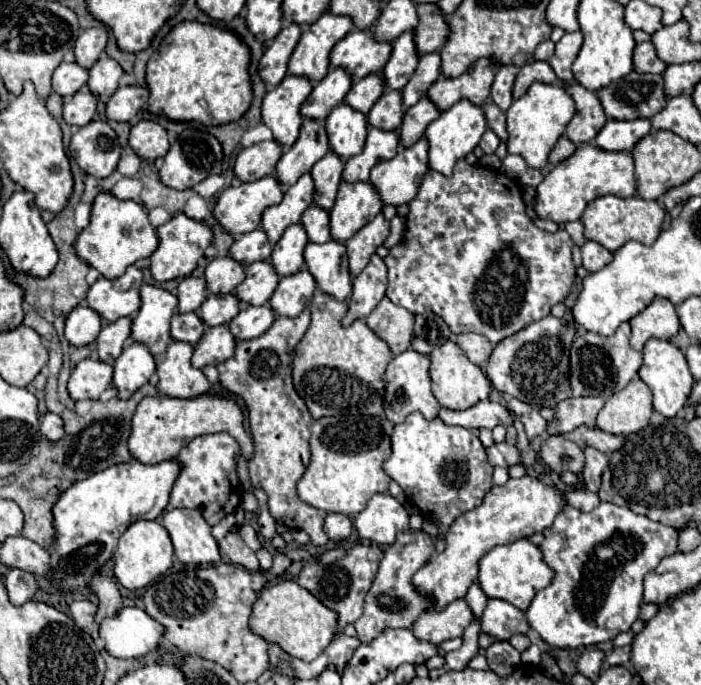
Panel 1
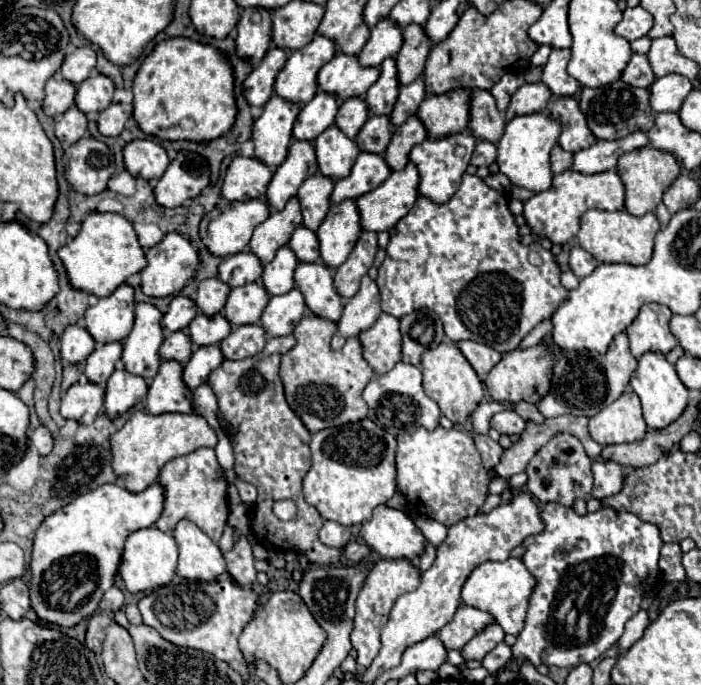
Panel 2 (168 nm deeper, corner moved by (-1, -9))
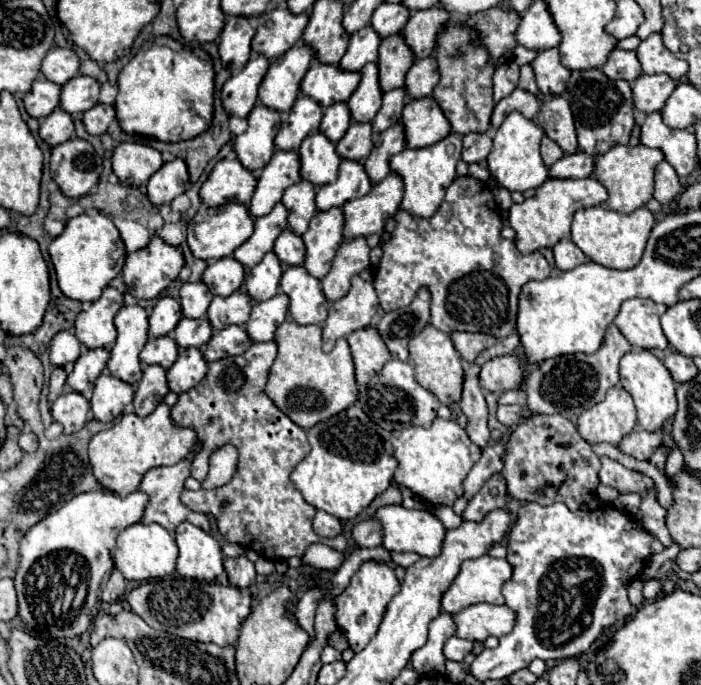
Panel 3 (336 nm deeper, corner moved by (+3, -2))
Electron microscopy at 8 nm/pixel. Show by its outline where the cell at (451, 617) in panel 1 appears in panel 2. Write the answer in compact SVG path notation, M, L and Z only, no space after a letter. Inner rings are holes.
M460 605L458 611L454 613L454 619L444 625L438 635L444 643L446 649L460 649L464 647L476 633L480 633L482 629L486 629L488 625L492 625L496 619L492 615L488 615L486 611L474 609L474 607L466 607Z

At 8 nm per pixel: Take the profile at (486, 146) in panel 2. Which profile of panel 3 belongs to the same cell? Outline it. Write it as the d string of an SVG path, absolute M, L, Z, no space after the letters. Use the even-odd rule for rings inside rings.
M466 134L462 142L464 142L462 160L468 164L484 160L492 150L492 138L488 134Z

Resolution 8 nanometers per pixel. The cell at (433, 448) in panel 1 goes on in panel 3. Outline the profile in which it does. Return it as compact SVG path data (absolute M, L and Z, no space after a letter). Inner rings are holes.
M436 418L430 428L410 426L394 432L392 446L394 458L398 460L394 480L430 506L452 506L458 498L464 496L464 476L468 476L482 452L476 444L470 442L466 430L460 428L458 422L444 418Z

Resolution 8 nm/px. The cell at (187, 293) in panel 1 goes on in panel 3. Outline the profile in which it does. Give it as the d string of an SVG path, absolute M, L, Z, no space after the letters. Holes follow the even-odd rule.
M164 296L164 298L158 300L158 304L154 306L154 312L150 314L148 332L152 336L166 336L166 334L170 334L176 328L180 318L182 318L180 302L176 298Z

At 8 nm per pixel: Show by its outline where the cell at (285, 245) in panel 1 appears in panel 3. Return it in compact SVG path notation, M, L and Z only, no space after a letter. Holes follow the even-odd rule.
M268 252L260 264L256 264L248 274L244 288L256 302L268 300L278 294L280 288L280 276L284 272L284 264L280 264L278 256L274 252Z

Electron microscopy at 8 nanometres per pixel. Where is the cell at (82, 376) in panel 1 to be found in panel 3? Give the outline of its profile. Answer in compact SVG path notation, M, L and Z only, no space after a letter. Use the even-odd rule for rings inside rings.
M72 390L62 394L52 404L52 418L64 426L66 434L78 432L88 420L88 412L90 412L90 400L84 394Z

